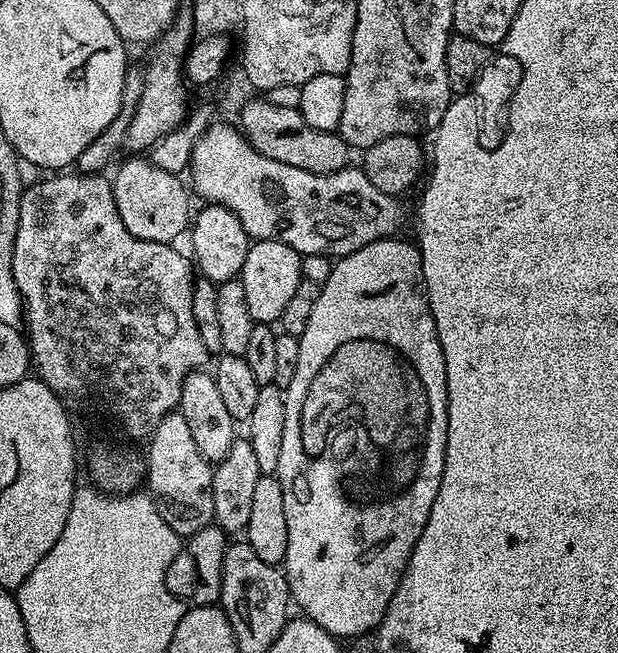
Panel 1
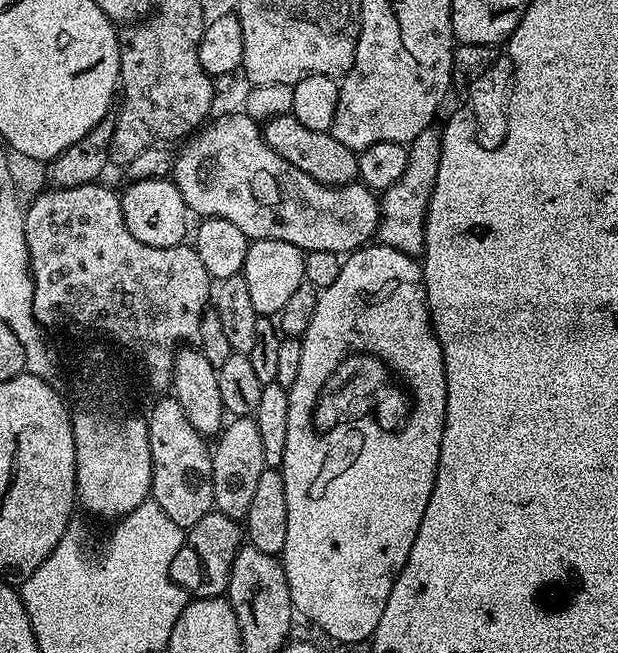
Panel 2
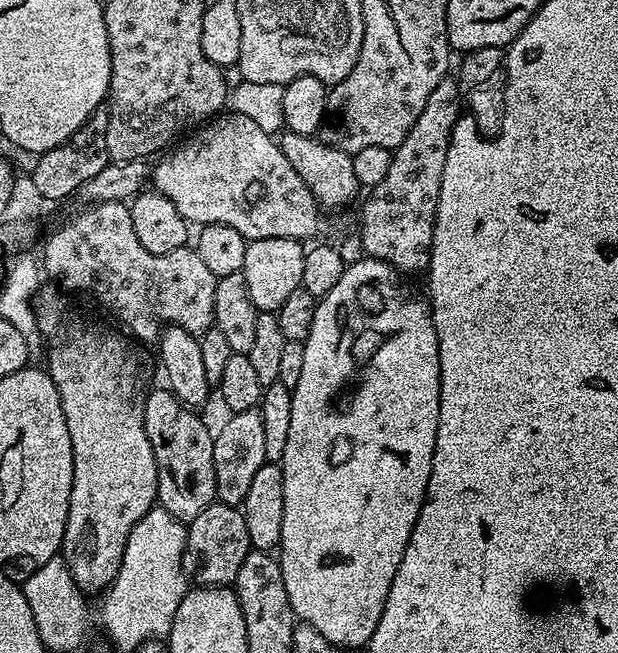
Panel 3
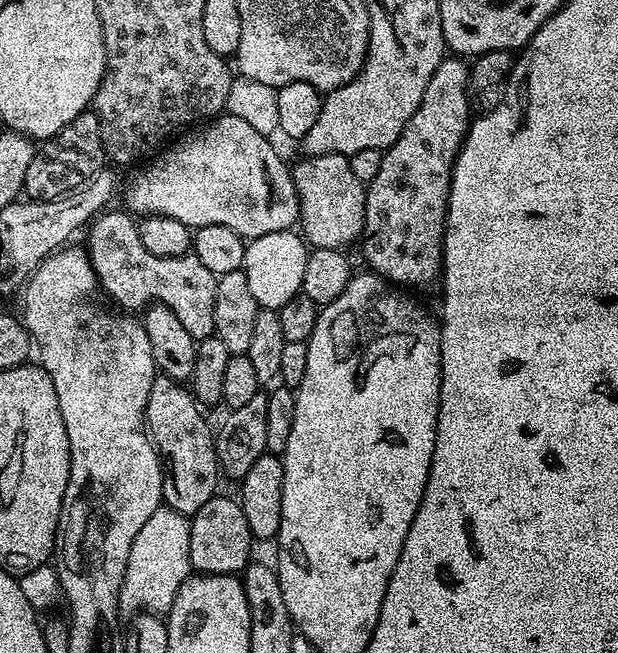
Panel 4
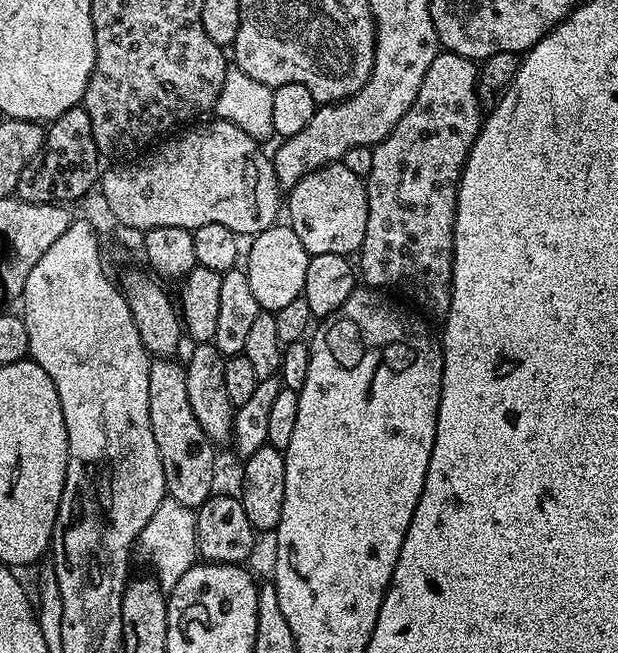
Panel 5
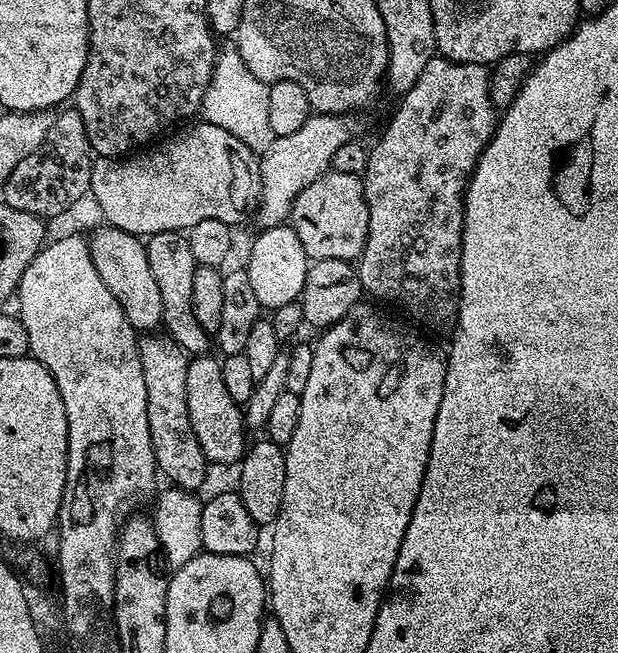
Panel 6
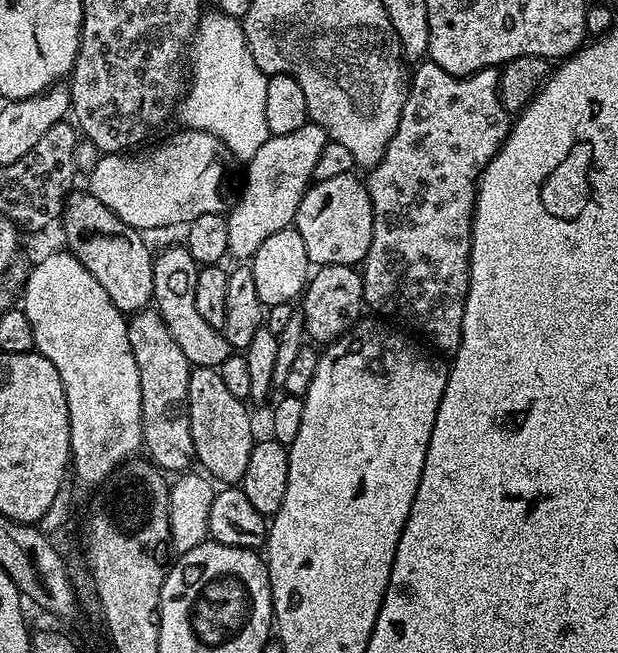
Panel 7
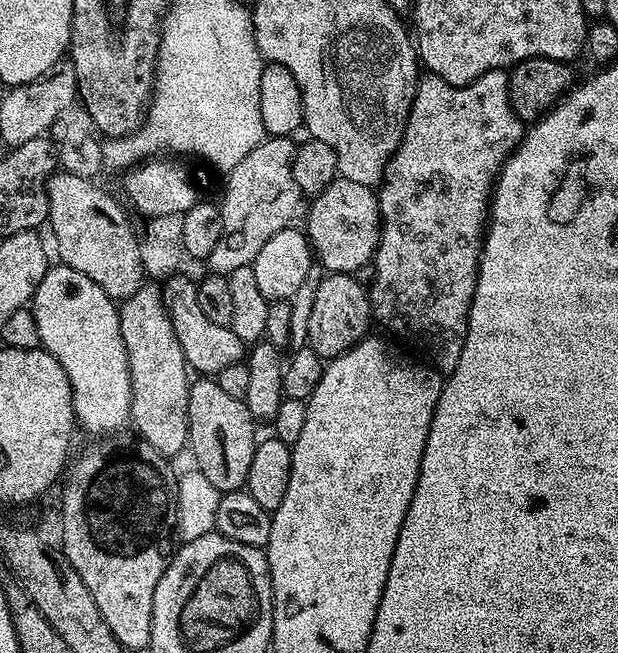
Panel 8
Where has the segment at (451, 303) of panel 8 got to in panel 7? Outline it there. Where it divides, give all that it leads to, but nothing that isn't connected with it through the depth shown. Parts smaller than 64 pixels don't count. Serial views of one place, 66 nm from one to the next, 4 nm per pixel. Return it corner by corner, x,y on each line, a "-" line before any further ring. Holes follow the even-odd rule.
430,59
417,63
415,68
410,76
406,106
402,106
402,114
398,118
398,130
394,130
394,138
390,138
390,146
386,146
386,154
382,154
382,158
366,176
374,214
374,234
370,238
370,250
362,262
364,303
369,309
373,308
374,311
381,312
381,314
376,313
381,317
389,316
389,318
384,317
389,321
404,320
405,329
413,328
422,339
429,340
438,351
454,354
462,338
462,314
466,310
468,297
468,267
472,245
472,218
476,211
476,186
486,166
500,153
504,139
508,137
510,113
504,109
500,101
500,73
496,68
483,68
469,76
451,76
446,74
446,70
442,70
442,66
438,66

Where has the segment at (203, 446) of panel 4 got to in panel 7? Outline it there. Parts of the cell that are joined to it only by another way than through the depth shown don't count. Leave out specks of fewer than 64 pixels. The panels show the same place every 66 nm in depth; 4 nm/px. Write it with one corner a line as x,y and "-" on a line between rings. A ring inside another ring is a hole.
145,310
135,313
128,320
128,333
130,350
134,350
134,362
138,362
138,378
142,386
143,451
165,473
183,473
193,467
196,454
194,438
190,434
187,402
192,368
178,342
174,342
170,330
166,330
166,322
162,322
159,312

